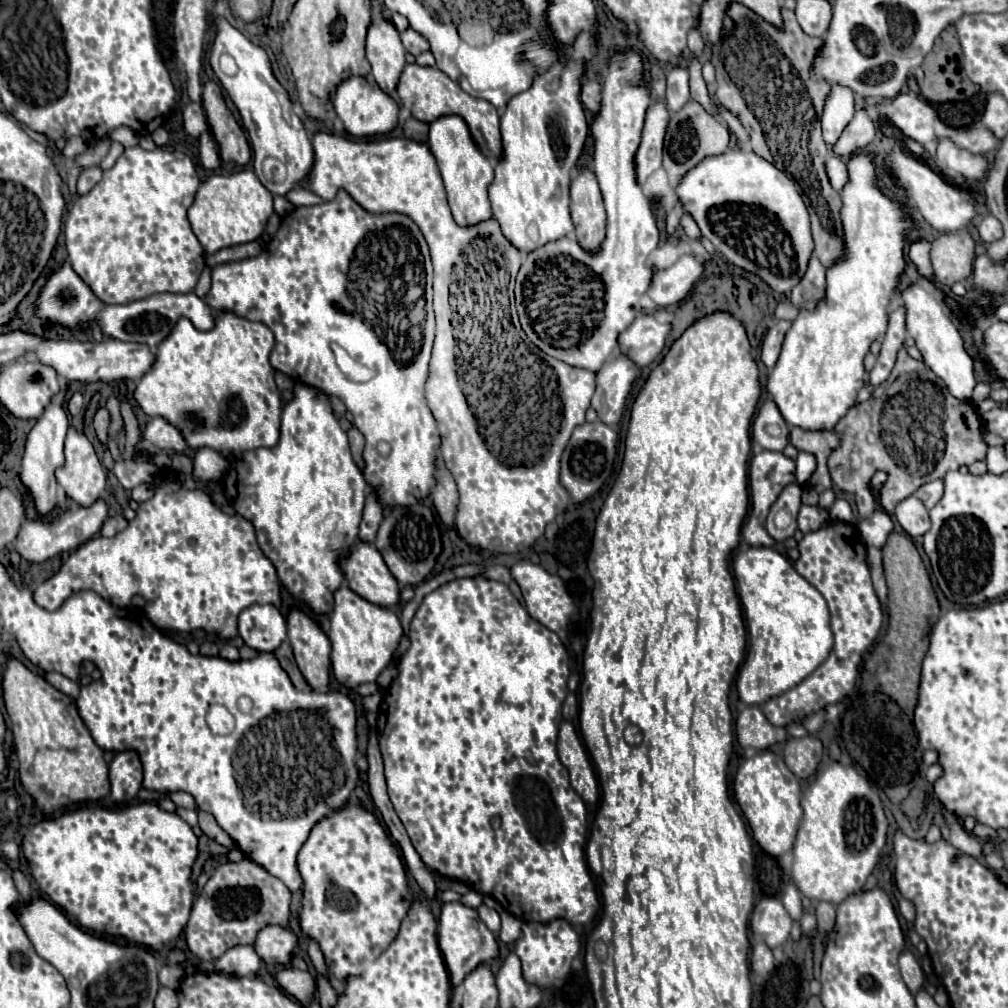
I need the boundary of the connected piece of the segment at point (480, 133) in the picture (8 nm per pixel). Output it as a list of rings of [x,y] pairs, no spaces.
[[[418,63],[406,65],[400,81],[396,85],[396,95],[400,97],[400,103],[412,113],[412,117],[416,117],[418,121],[424,123],[432,123],[434,119],[442,117],[442,115],[460,115],[466,119],[466,123],[470,125],[470,131],[476,139],[476,143],[480,145],[480,149],[492,157],[498,159],[500,157],[500,117],[498,111],[484,99],[474,99],[470,97],[466,91],[460,89],[458,83],[454,83],[444,71],[440,71],[438,67],[422,67]]]

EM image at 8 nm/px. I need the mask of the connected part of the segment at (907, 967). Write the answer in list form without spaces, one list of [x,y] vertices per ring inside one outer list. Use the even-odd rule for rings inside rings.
[[[904,951],[904,953],[900,955],[900,971],[902,971],[904,983],[908,985],[908,991],[910,991],[912,995],[916,995],[916,993],[922,989],[922,985],[924,985],[924,973],[922,973],[922,969],[920,969],[920,965],[918,965],[918,961],[914,959],[912,953]]]

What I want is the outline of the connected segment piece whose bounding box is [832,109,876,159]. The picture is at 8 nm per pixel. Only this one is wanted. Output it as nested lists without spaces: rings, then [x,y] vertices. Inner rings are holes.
[[[860,109],[860,111],[856,111],[854,119],[846,125],[846,129],[840,135],[840,139],[836,141],[836,145],[832,145],[832,151],[836,155],[848,159],[858,149],[864,149],[874,139],[874,133],[876,133],[874,123],[870,121],[868,113],[864,109]]]

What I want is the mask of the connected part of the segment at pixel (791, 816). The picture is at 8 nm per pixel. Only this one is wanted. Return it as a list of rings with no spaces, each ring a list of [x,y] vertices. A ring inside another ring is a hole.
[[[758,751],[754,757],[746,759],[734,777],[734,797],[748,819],[756,843],[770,853],[780,857],[792,849],[796,829],[802,817],[800,809],[800,783],[794,773],[786,767],[784,759],[772,751]]]

